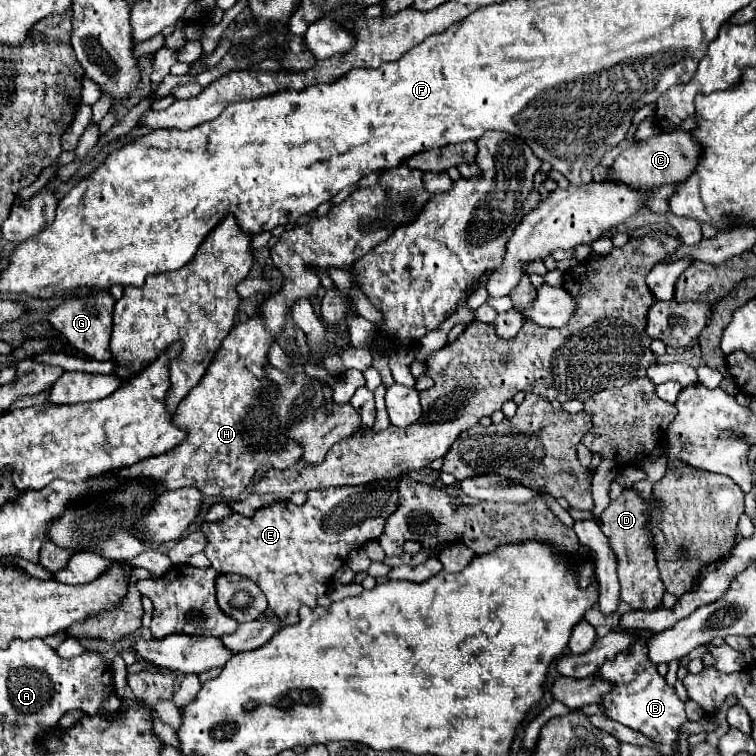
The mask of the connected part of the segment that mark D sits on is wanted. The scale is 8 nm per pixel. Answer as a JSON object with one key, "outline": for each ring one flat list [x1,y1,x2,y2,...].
{"outline":[[623,489,623,493,609,503,609,507,599,517,601,531,607,535,613,553,617,557,617,575,621,583,621,601,625,601,633,611,655,611,661,605,665,587,659,579,653,535,649,531,649,515,657,509,659,503,649,497,645,499,635,489]]}

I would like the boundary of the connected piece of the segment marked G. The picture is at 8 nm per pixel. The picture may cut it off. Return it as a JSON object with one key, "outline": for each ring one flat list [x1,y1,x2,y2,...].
{"outline":[[101,291,101,295,87,295,79,299,69,299,57,309,51,311,49,323,81,353,85,353,91,359,97,361,109,361,113,359,109,351,109,337,111,337,111,307,109,307,109,291]]}

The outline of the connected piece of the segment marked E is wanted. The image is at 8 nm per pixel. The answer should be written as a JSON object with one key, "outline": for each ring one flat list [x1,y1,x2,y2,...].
{"outline":[[403,477,399,479,383,479,383,481,373,481,373,483,365,483,365,485,353,485,353,487,335,487,335,489,315,489,315,491,309,491,307,493,307,501,303,505,293,505,291,501,275,501,271,505,265,505,261,509,255,511,253,517,245,517,245,515,231,515,227,519,221,519,221,521,209,521,209,523,203,523,201,531,207,535,209,543,207,543,207,559,211,561,211,567,219,573,239,573,241,577,249,577,251,581,255,581,259,585,259,589,265,593,267,601,269,601,269,607,275,611,275,615,281,619,283,625,295,625,299,623,299,607,301,605,307,605,307,607,317,607,317,599,321,595,327,593,329,589,329,583,337,571,337,557,341,557,343,561,349,557,349,553,361,545,365,545,367,541,373,541,373,539,379,539,385,531,385,523,387,519,397,511,397,505,399,505,399,483,403,481]]}

